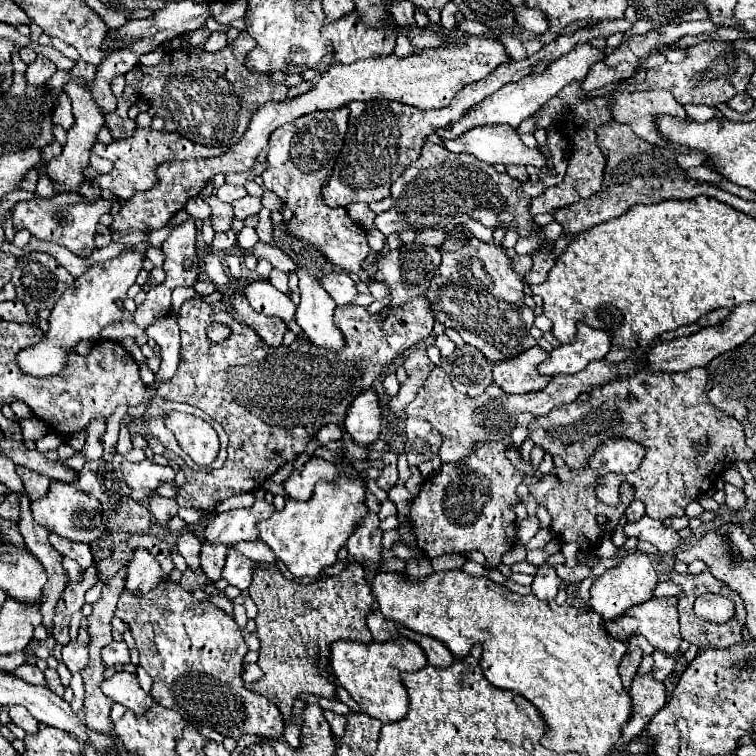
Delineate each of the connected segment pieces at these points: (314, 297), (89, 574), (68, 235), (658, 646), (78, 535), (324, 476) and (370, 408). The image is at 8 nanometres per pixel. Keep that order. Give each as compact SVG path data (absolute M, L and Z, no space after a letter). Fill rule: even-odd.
M305 266L297 270L297 276L301 288L301 304L295 312L297 324L313 344L329 350L343 348L343 334L333 324L333 300L329 298L329 294L325 294L317 280L311 280Z
M91 564L91 568L87 568L83 572L83 580L79 584L69 582L69 586L65 588L57 608L55 608L55 626L53 626L53 638L59 644L67 644L69 638L69 622L71 616L83 608L85 604L85 592L97 582L97 564Z
M65 192L65 194L57 194L53 198L33 198L29 202L17 202L11 214L13 214L13 222L17 228L25 226L35 238L65 246L73 254L87 258L95 248L93 238L95 238L97 222L109 210L111 210L111 202L105 198L89 202L85 196L81 196L77 192Z
M651 598L645 604L637 604L629 608L629 612L625 612L625 616L619 616L617 620L603 620L603 626L617 640L627 640L629 634L643 634L655 650L661 650L673 656L679 652L679 644L681 644L675 604L677 604L677 598Z
M53 480L53 488L49 488L41 500L31 502L31 512L33 518L41 522L49 532L55 532L73 542L97 544L109 534L105 532L105 516L101 516L101 504L97 504L93 496L85 496L85 492L81 492L75 484Z
M311 458L303 464L303 468L295 470L287 482L283 484L285 494L293 500L309 500L313 488L319 480L333 482L337 478L337 466L323 458Z
M371 388L369 392L363 392L357 400L353 400L343 426L351 434L355 444L367 446L379 438L381 418L383 406L379 402L379 394Z

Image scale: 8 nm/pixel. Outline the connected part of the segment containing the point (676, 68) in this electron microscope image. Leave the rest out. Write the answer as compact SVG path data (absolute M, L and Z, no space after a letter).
M703 40L699 44L693 44L685 48L687 58L679 64L665 62L663 66L647 70L647 78L643 84L621 84L617 90L649 90L649 88L663 88L669 90L679 104L707 104L715 106L719 102L731 100L735 94L741 94L747 90L747 84L751 82L751 74L755 72L755 64L749 58L747 52L735 50L733 42L723 40Z

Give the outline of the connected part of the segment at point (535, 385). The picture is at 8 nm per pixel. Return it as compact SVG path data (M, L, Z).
M533 346L513 360L493 364L493 382L499 384L507 394L527 394L543 390L549 384L551 376L539 374L537 366L547 358L549 354L541 346Z

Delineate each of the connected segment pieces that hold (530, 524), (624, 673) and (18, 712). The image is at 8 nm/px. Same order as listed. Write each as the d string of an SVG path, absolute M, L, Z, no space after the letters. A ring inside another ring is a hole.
M529 516L521 522L517 522L517 533L516 533L516 543L522 546L526 546L533 537L533 534L539 532L539 518L537 516Z
M633 650L633 652L629 652L629 654L623 656L621 666L619 666L619 674L621 674L621 680L623 680L625 688L631 688L631 682L635 678L637 670L639 670L641 658L643 658L643 654L639 650Z
M21 706L9 708L9 718L11 718L13 724L23 728L27 734L35 734L39 730L39 722L33 720L33 716L29 716L29 712L25 708L21 708Z

